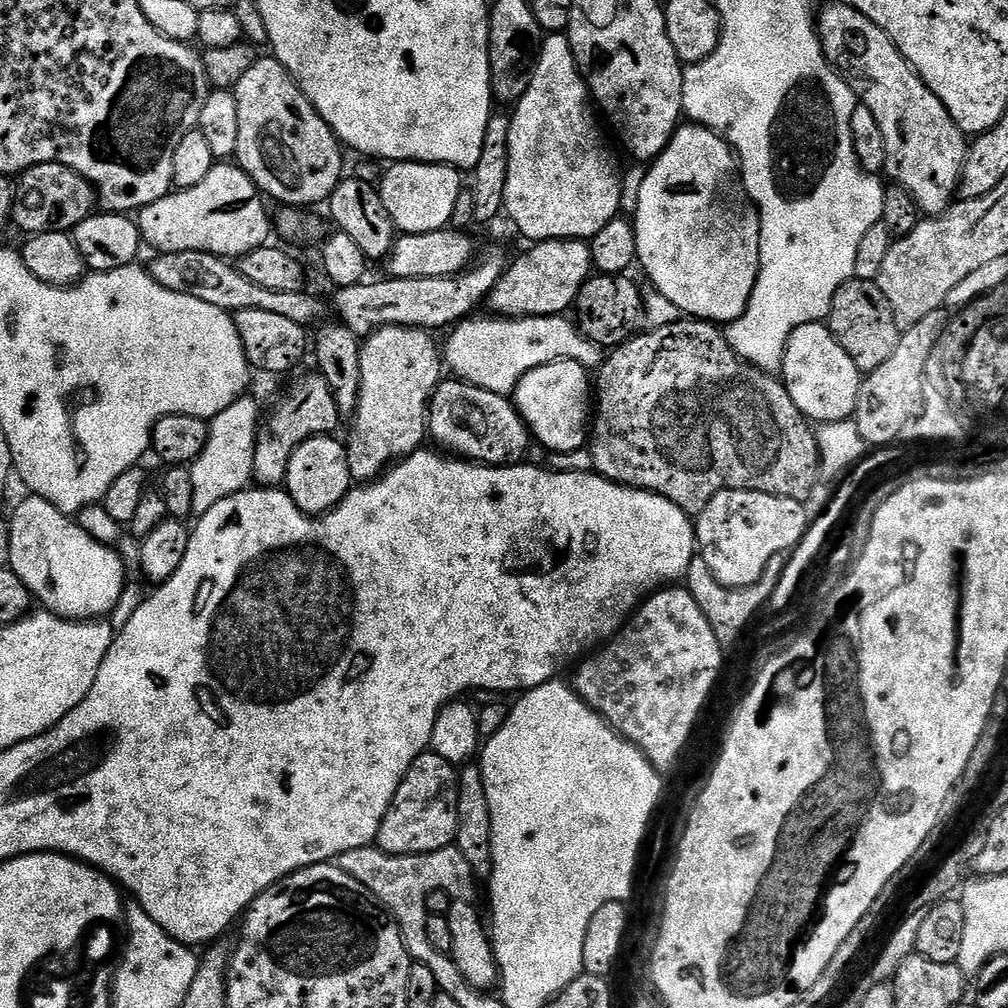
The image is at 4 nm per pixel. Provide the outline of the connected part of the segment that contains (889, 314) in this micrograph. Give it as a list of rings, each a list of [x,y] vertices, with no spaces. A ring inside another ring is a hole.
[[[847,280],[832,295],[826,323],[842,350],[854,358],[854,366],[858,366],[862,374],[878,370],[878,366],[882,366],[882,362],[894,354],[896,343],[902,335],[892,307],[886,302],[886,294],[882,294],[879,284],[870,280]]]

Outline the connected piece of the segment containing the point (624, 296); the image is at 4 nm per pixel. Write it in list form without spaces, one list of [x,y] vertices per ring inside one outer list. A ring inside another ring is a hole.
[[[593,274],[582,286],[574,305],[575,323],[580,335],[592,344],[600,345],[601,349],[611,350],[641,331],[645,319],[644,296],[640,288],[631,280],[631,275],[606,276]]]

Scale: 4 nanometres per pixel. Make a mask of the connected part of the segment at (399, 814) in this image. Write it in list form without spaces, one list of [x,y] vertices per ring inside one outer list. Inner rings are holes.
[[[426,751],[410,766],[403,782],[398,786],[382,826],[374,841],[375,847],[386,854],[426,854],[449,847],[456,839],[458,830],[458,783],[457,769],[437,752]]]

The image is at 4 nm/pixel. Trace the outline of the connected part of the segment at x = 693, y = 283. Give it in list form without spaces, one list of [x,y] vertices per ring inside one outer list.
[[[684,122],[672,135],[672,141],[666,146],[666,150],[662,150],[662,154],[651,161],[645,174],[645,180],[642,182],[641,193],[638,194],[637,210],[634,213],[636,258],[639,267],[644,267],[644,272],[648,275],[649,282],[652,283],[651,287],[672,302],[677,313],[694,320],[707,320],[717,326],[727,326],[744,313],[760,273],[760,214],[755,207],[748,206],[744,216],[732,216],[732,211],[736,208],[736,188],[738,192],[738,161],[732,150],[732,145],[725,137],[719,136],[714,130],[707,128],[705,124]]]

